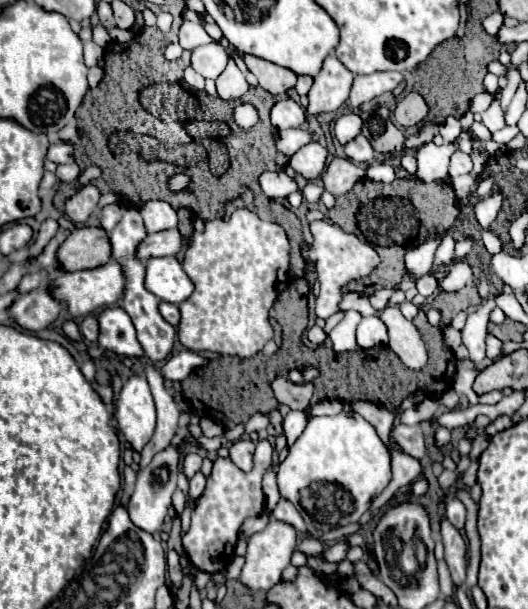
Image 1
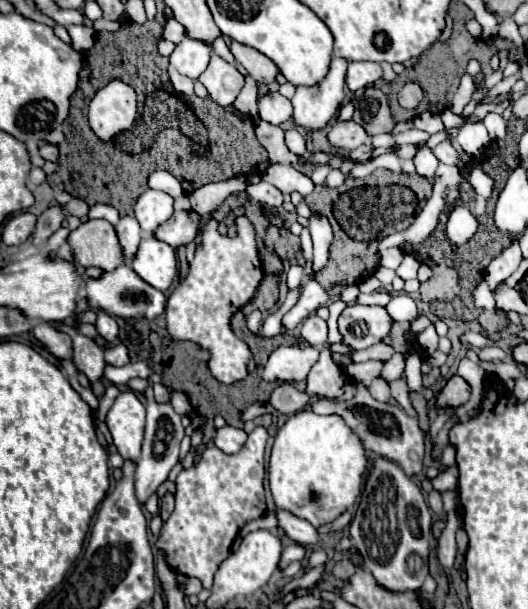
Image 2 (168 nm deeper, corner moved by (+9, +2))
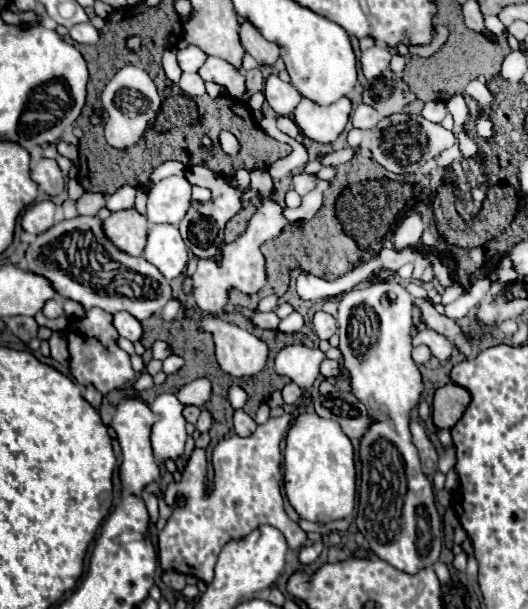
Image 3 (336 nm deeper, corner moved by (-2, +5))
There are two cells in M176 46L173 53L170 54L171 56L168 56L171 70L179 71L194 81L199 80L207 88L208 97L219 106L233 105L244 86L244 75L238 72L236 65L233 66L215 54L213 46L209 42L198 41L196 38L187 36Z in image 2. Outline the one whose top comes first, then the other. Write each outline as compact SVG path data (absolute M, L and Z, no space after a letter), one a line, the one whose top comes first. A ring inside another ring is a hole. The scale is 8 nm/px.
M188 36L176 46L171 56L168 56L171 70L197 81L209 66L211 55L214 54L213 46Z
M214 53L207 70L198 80L207 88L208 97L212 98L213 102L219 106L230 106L244 86L243 76L238 72L236 65L233 66Z

